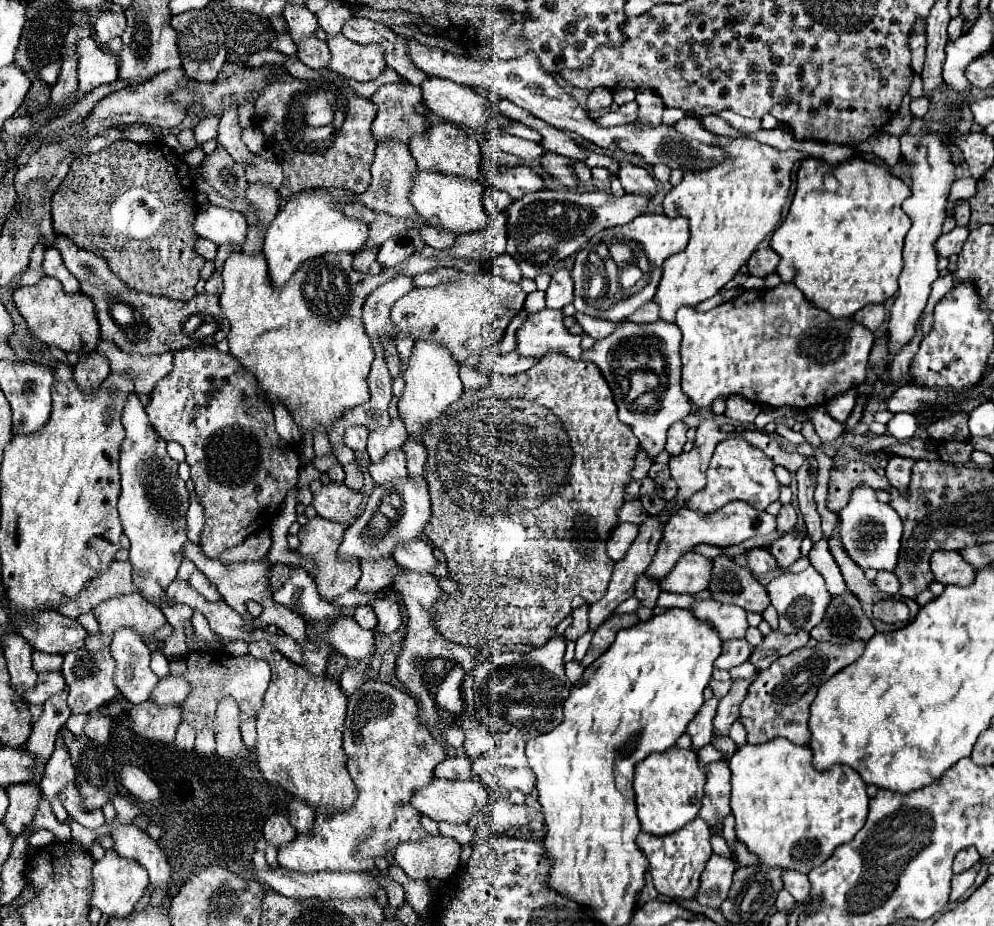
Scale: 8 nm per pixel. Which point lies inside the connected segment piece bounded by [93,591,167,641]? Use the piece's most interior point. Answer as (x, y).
(130, 610)

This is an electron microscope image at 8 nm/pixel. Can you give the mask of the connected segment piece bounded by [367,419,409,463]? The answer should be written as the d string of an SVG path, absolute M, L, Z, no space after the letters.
M393 419L385 429L377 429L369 433L367 439L367 453L371 461L379 461L387 451L397 449L403 445L403 441L409 437L405 423L401 419Z

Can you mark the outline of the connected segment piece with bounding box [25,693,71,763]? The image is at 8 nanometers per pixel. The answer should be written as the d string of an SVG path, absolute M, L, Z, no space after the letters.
M57 693L51 699L47 699L43 703L41 717L33 725L33 733L25 745L25 751L37 757L37 761L47 763L55 749L57 731L65 725L69 715L71 711L67 707L67 693Z

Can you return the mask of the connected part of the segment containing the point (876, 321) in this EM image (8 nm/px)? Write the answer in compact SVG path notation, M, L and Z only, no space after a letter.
M879 303L879 305L867 305L863 309L859 309L853 319L861 325L865 325L867 329L871 331L877 331L877 327L885 321L885 307Z

